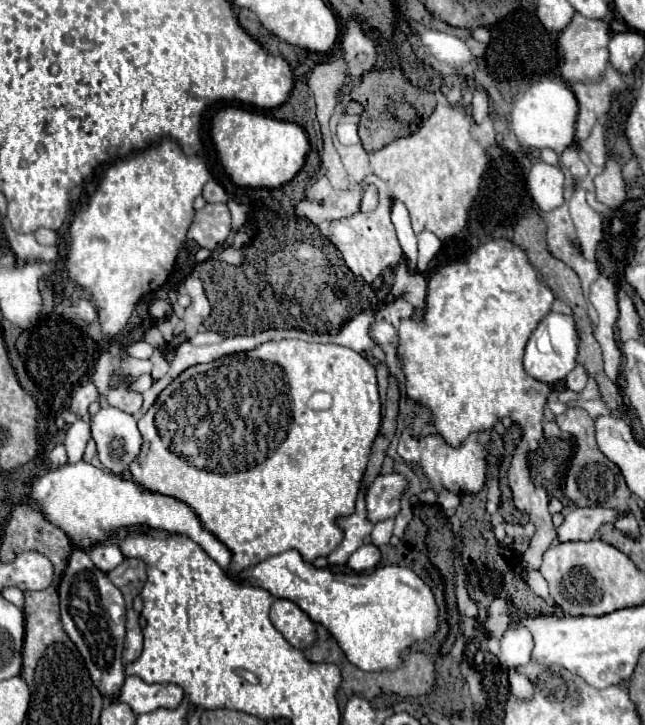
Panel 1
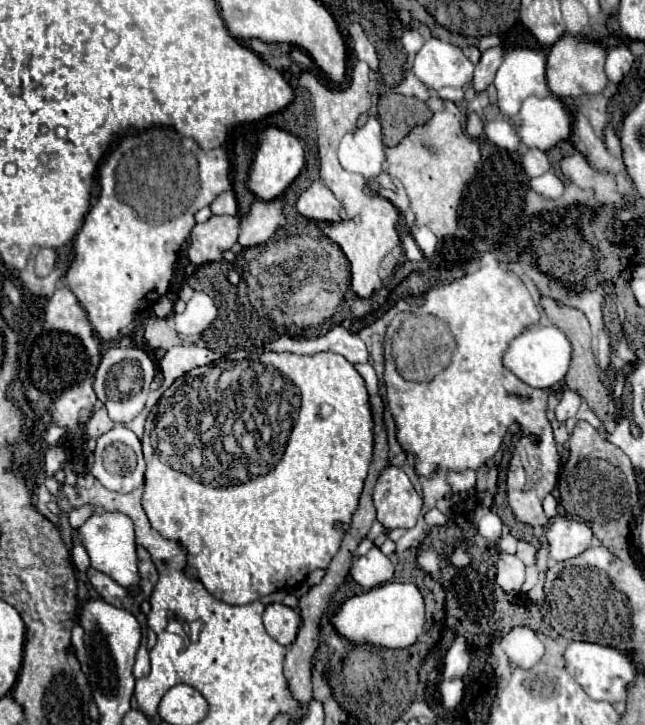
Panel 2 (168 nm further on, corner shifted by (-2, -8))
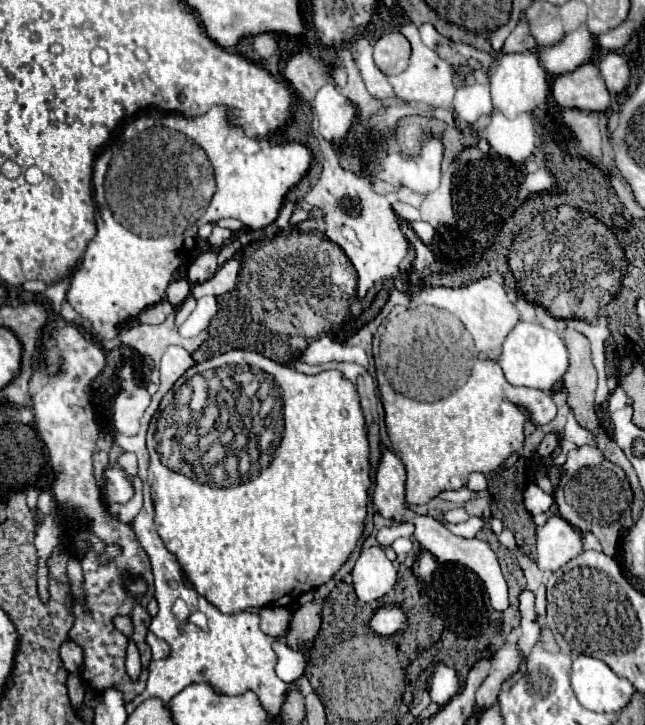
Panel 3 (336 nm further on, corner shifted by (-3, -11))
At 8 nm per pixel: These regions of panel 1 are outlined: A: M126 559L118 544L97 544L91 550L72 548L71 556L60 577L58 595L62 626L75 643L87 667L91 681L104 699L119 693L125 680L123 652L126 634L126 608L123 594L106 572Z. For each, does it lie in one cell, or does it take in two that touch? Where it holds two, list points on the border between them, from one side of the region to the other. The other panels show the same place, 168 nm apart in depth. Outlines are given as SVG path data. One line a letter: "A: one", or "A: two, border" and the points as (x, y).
A: two, border (88, 550), (87, 554), (90, 560), (105, 572)

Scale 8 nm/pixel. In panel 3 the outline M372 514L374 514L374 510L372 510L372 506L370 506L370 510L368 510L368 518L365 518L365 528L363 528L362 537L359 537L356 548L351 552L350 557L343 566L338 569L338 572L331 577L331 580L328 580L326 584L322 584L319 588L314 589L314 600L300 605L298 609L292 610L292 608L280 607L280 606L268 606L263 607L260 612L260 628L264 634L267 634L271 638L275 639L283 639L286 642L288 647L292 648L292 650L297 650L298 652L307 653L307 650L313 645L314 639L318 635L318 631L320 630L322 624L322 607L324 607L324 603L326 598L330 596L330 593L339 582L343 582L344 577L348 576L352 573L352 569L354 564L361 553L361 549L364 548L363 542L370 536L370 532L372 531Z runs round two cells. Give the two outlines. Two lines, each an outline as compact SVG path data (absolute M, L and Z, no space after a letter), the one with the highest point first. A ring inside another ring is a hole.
M372 506L368 510L368 518L365 518L365 528L363 528L362 537L359 537L356 548L351 552L350 557L343 566L338 569L338 572L328 580L326 584L322 584L319 588L314 589L314 600L300 605L298 609L292 610L291 624L289 625L288 633L285 634L283 641L288 647L298 652L307 653L307 650L313 645L314 639L318 635L322 624L322 607L326 598L339 582L343 582L344 577L352 573L354 564L364 548L363 542L370 536L372 531Z
M280 606L263 607L260 612L260 628L271 638L283 639L291 624L292 608Z

